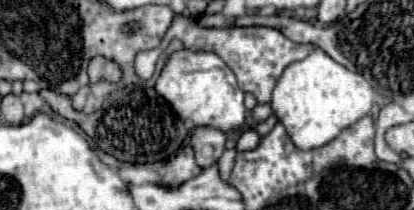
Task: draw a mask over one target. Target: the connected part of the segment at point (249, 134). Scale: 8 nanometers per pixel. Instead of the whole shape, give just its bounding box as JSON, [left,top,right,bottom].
[236,129,260,151]

